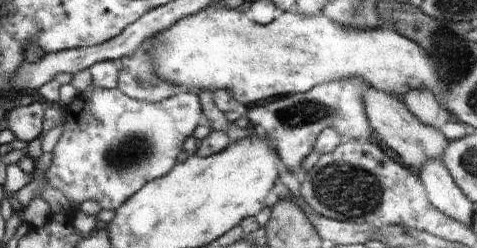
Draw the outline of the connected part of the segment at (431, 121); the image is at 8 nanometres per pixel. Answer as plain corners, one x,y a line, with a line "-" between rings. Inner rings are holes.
426,88
409,90
403,98
406,107
410,113
414,114
414,117
426,125
438,127
443,112
431,90

